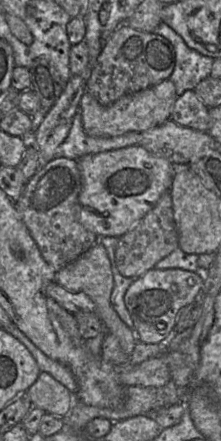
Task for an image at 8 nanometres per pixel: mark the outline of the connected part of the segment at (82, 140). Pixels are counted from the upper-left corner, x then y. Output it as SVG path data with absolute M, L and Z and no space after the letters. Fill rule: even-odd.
M78 107L67 137L56 149L56 156L77 160L87 154L139 145L140 139L141 134L135 131L129 131L116 137L92 137L87 135L83 129L82 115Z

